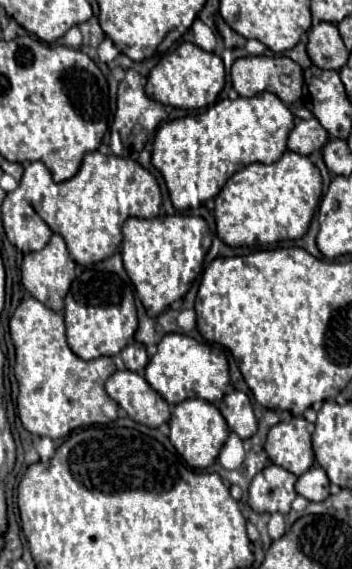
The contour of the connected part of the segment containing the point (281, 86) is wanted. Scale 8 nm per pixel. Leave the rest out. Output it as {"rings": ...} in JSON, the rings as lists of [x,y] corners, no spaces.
{"rings":[[[255,55],[255,57],[243,57],[237,59],[231,67],[231,79],[233,79],[233,89],[241,97],[253,97],[255,93],[269,91],[277,95],[285,105],[295,103],[301,99],[301,89],[303,89],[303,69],[289,57],[265,57],[265,55]]]}

